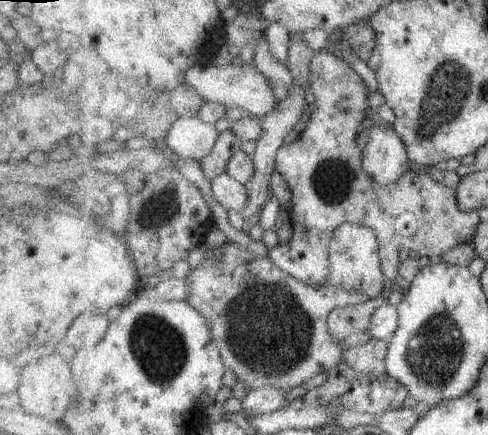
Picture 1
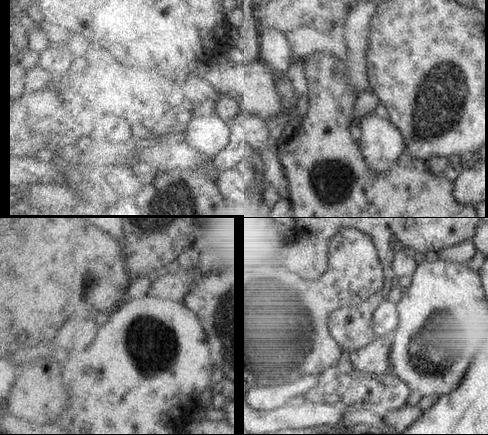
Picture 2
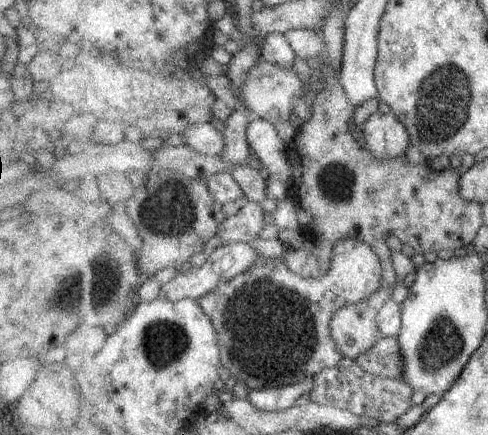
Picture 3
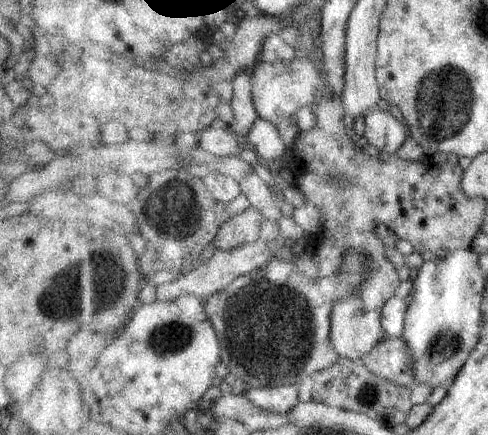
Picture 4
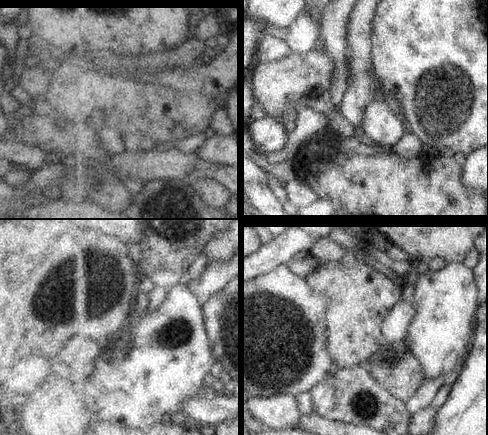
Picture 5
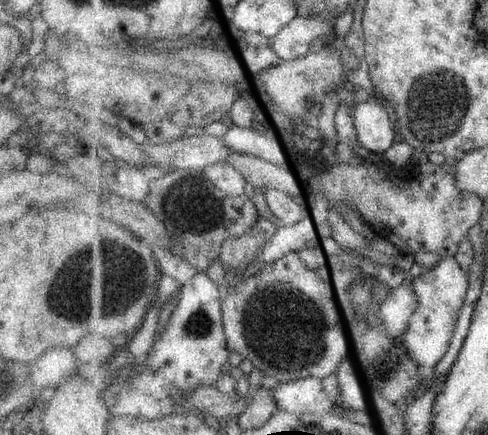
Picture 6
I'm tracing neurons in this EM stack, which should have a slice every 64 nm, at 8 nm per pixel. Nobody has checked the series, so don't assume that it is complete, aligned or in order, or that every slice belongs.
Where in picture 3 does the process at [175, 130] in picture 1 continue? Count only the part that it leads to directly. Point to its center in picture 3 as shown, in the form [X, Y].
[205, 138]

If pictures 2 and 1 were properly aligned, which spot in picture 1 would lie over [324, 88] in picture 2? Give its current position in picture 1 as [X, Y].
[328, 89]

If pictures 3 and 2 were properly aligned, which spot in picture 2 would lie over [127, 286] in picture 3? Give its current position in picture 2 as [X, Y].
[117, 285]

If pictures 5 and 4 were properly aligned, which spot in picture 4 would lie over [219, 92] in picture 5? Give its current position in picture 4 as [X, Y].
[227, 85]

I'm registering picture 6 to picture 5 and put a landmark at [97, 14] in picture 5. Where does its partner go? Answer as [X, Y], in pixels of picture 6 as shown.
[114, 3]

